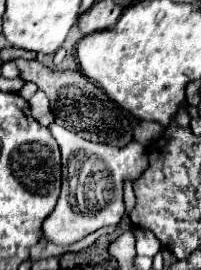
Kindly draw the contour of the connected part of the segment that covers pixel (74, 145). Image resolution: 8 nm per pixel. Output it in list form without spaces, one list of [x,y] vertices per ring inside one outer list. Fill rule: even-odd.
[[[52,122],[48,130],[62,152],[62,192],[56,202],[56,210],[52,210],[44,220],[42,240],[68,246],[102,226],[116,226],[120,222],[124,216],[124,182],[140,178],[148,168],[148,152],[140,142],[128,142],[122,148],[88,142],[56,122]]]

